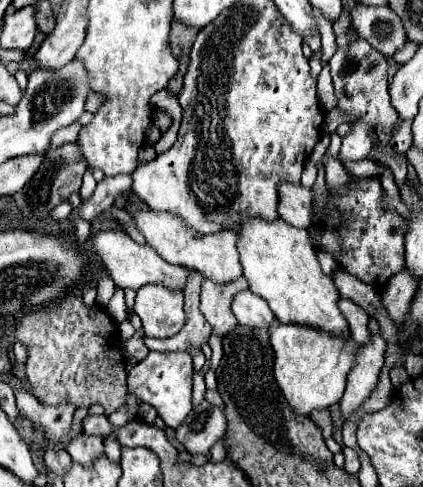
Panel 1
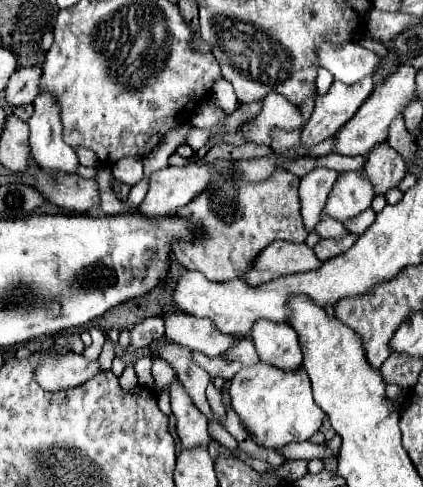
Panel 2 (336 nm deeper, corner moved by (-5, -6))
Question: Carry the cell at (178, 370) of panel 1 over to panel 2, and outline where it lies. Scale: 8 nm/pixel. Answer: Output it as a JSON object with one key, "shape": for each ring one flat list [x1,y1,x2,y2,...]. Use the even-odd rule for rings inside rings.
{"shape":[[176,380,170,386,170,398,172,398,172,412,176,416,176,432,180,436,182,448,196,448,196,446,208,446,210,434,208,434,208,418,194,406,190,396,186,396,184,386]]}

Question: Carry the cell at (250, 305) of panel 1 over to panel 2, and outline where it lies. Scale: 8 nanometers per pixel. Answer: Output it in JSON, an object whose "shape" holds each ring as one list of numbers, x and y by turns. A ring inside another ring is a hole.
{"shape":[[258,320,250,336,262,362,288,372,302,368,302,350,298,344,298,334,290,324]]}

